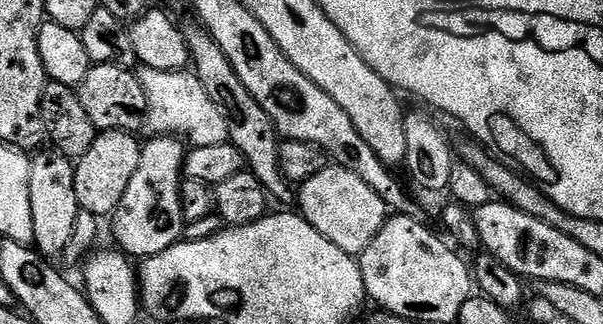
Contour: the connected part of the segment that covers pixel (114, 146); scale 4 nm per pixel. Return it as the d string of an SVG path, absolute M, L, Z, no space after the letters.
M100 131L95 134L92 149L74 163L76 201L81 210L97 217L113 216L116 205L120 205L120 197L124 197L128 189L128 181L132 181L136 173L136 165L140 165L142 143L138 138L129 131Z

